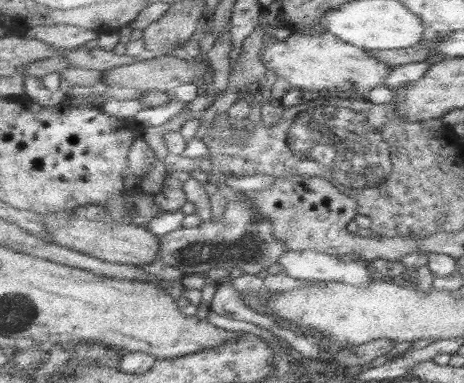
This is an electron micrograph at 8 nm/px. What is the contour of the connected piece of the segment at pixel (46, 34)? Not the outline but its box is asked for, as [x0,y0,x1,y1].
[25,25,100,50]

